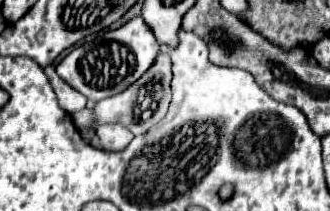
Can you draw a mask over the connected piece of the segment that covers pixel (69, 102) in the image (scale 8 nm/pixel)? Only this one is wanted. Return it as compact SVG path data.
M46 66L44 72L46 72L46 76L48 76L48 80L50 80L52 88L54 88L54 94L56 94L56 98L58 98L58 104L60 104L60 107L64 108L68 114L74 114L74 112L86 108L86 98L84 98L80 92L76 92L74 88L70 88L70 86L56 74L54 66Z

